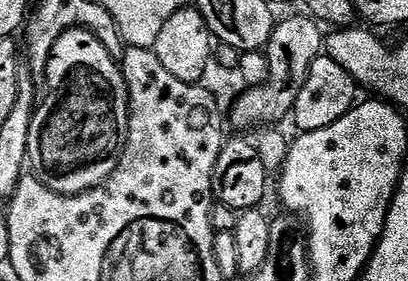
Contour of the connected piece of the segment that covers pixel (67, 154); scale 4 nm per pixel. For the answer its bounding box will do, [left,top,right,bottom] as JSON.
[27,29,128,195]

